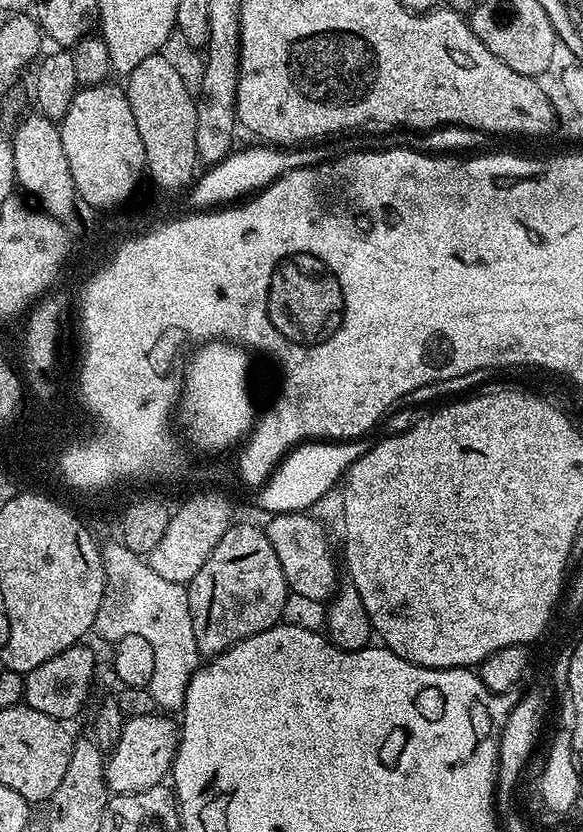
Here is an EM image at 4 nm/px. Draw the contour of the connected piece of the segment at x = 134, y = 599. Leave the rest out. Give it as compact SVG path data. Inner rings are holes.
M150 570L138 575L130 586L122 608L122 634L134 633L145 638L154 651L154 673L147 691L161 711L181 711L185 704L190 678L200 666L193 620L190 618L189 596L185 585L167 581Z

